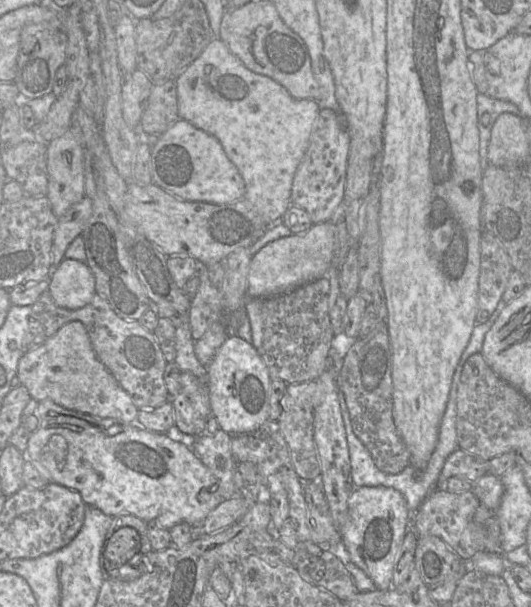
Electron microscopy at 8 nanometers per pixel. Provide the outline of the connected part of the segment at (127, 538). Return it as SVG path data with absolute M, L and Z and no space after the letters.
M132 514L113 516L103 550L103 568L111 571L128 562L140 548L150 542L146 528L150 524Z

